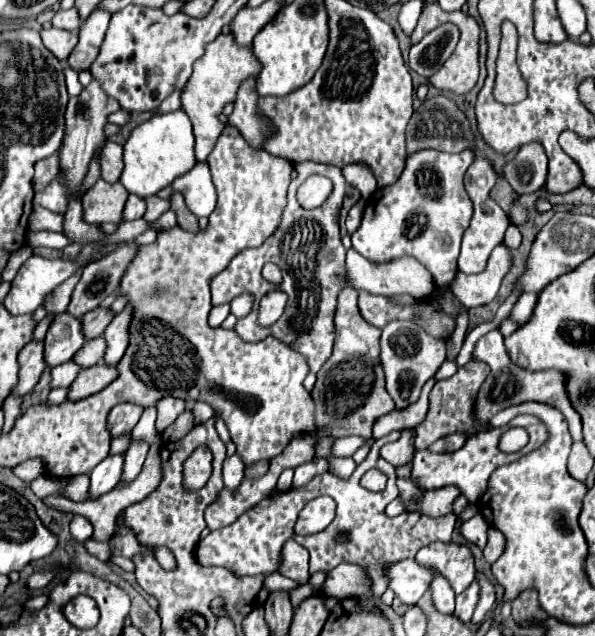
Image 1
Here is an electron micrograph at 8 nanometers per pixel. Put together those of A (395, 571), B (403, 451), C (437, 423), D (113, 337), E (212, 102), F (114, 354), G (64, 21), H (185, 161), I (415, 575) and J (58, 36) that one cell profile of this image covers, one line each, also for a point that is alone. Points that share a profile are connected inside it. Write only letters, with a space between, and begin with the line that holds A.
A I
B
C
D F
E
G
H
J

